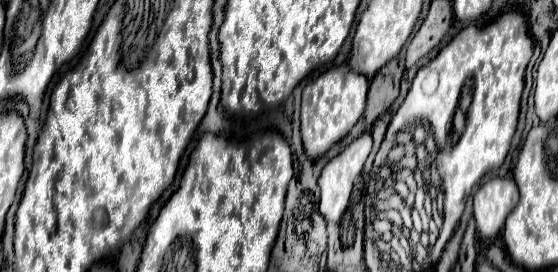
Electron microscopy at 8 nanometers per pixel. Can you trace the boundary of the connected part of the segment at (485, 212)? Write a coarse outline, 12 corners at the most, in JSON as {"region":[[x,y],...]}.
{"region":[[511,176],[485,182],[473,198],[481,238],[493,238],[517,206]]}

